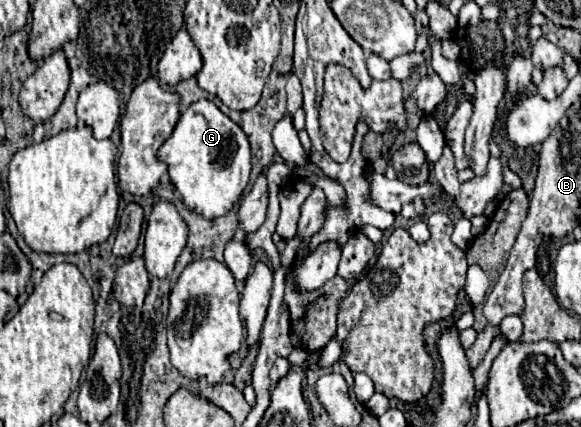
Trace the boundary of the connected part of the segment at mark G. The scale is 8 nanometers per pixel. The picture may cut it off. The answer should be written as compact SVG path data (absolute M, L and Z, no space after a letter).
M210 100L192 102L180 116L156 158L168 166L168 176L184 206L208 220L226 216L240 200L250 180L250 144L244 130Z

